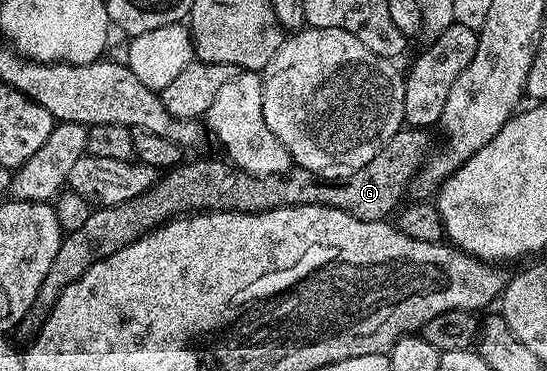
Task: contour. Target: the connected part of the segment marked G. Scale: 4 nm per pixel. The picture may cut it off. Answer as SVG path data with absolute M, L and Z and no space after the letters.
M400 128L383 145L381 152L377 152L377 156L365 164L365 168L357 168L357 172L342 180L328 180L298 168L262 178L232 166L227 160L218 162L211 158L208 162L184 161L166 171L151 185L151 189L141 192L141 196L133 196L133 200L125 200L121 204L92 209L81 228L64 233L63 242L57 248L57 256L53 256L53 265L49 267L49 273L35 297L30 317L36 320L46 318L57 296L61 296L61 292L69 288L69 284L73 284L73 280L81 277L90 266L97 264L97 260L105 260L105 256L121 252L121 248L133 244L150 230L180 216L209 210L260 214L282 206L332 206L361 220L384 221L388 217L387 213L391 209L394 211L404 201L402 198L407 185L416 181L424 162L432 153L431 138L427 134L430 133L423 128Z

